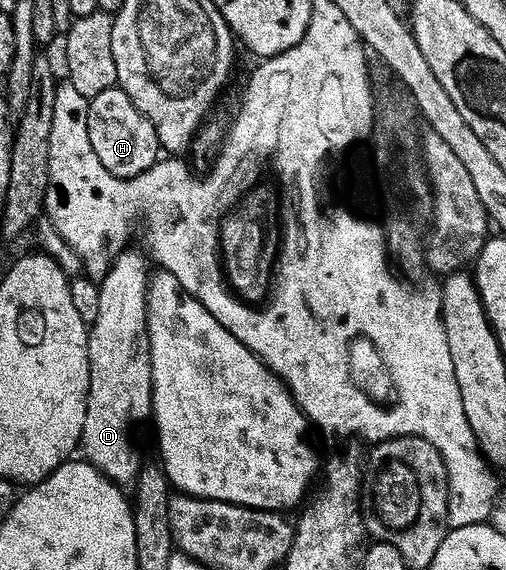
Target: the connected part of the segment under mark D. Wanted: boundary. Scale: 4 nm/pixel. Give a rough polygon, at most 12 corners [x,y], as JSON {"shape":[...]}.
{"shape":[[125,250],[88,330],[83,459],[132,486],[152,414],[150,260]]}

